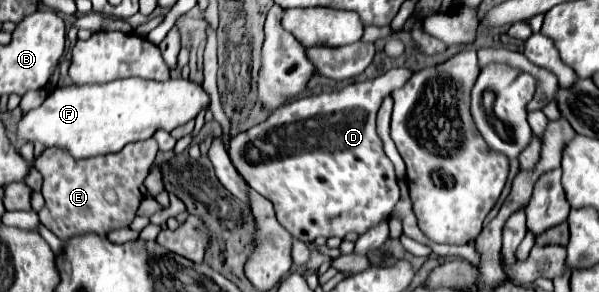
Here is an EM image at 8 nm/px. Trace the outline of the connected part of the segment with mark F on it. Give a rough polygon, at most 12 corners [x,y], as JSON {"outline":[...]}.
{"outline":[[187,78],[55,88],[17,126],[73,158],[195,120]]}

